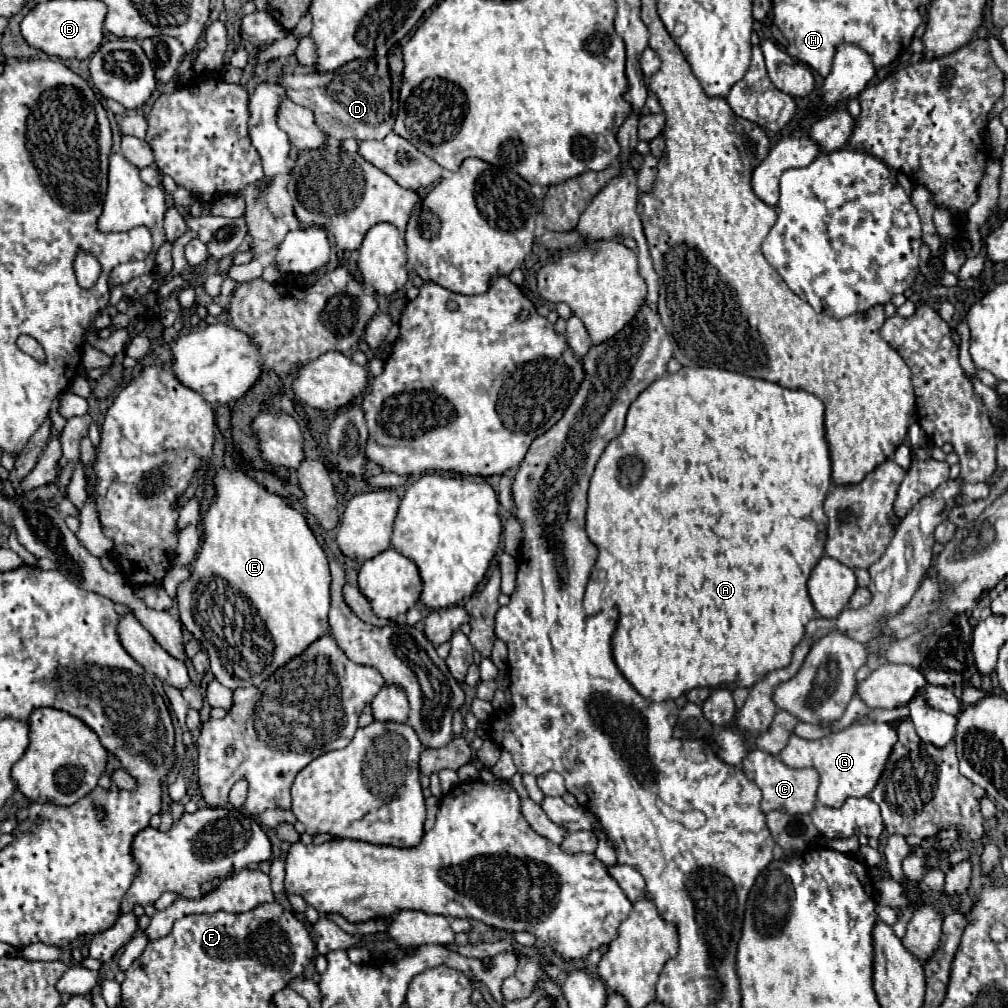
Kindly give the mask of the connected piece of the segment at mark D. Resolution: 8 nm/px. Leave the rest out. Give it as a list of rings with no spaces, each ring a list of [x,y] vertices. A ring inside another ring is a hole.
[[[366,58],[352,60],[336,72],[326,74],[282,72],[276,82],[286,88],[286,96],[292,102],[312,110],[320,130],[334,140],[382,140],[386,134],[392,132],[394,118],[390,112],[390,74],[386,68],[386,58],[384,70],[378,66],[378,58]]]

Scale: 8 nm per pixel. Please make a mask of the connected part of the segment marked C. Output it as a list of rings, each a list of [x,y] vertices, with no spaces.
[[[752,750],[742,762],[742,770],[748,780],[756,782],[762,790],[762,812],[768,814],[772,810],[786,810],[788,814],[808,814],[816,804],[816,788],[820,784],[818,772],[814,768],[788,768],[776,756],[764,750]]]

